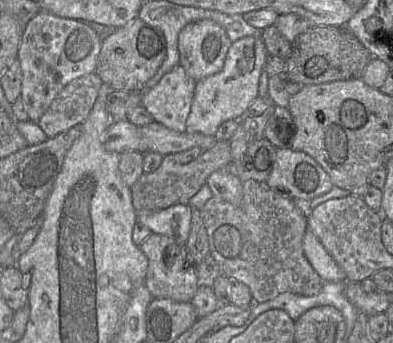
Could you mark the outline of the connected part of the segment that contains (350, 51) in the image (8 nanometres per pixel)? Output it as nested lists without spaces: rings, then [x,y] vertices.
[[[347,25],[312,26],[291,43],[284,79],[302,86],[362,79],[373,56]]]

